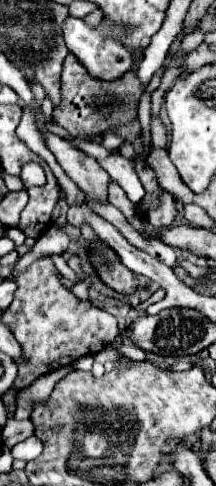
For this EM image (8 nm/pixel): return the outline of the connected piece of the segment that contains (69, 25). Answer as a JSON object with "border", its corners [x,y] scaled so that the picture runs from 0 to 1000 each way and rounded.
{"border":[[[319,33],[301,41],[292,53],[292,78],[301,78],[301,95],[310,103],[329,103],[329,111],[347,111],[347,119],[384,132],[384,140],[458,165],[542,165],[560,160],[579,148],[597,148],[597,140],[616,136],[616,119],[606,107],[588,99],[560,95],[560,86],[542,82],[532,70],[477,74],[477,49],[458,58],[412,58],[375,37],[338,37]]]}

